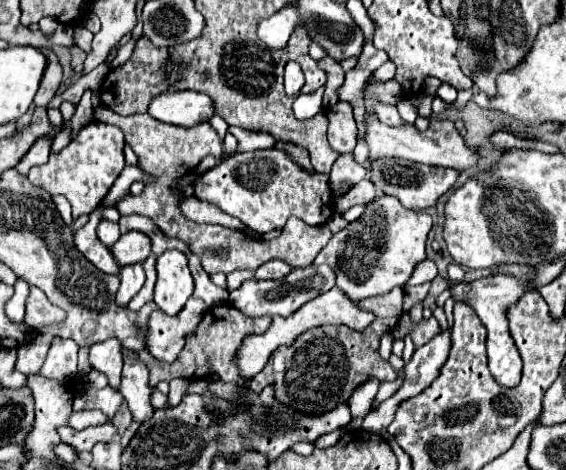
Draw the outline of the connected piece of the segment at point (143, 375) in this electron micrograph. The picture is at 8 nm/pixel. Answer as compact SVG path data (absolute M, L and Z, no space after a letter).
M125 357L121 375L121 395L129 403L133 419L137 423L145 423L155 413L155 407L151 405L151 393L153 387L149 385L149 371L145 363L141 363L139 359L131 361L129 357Z

